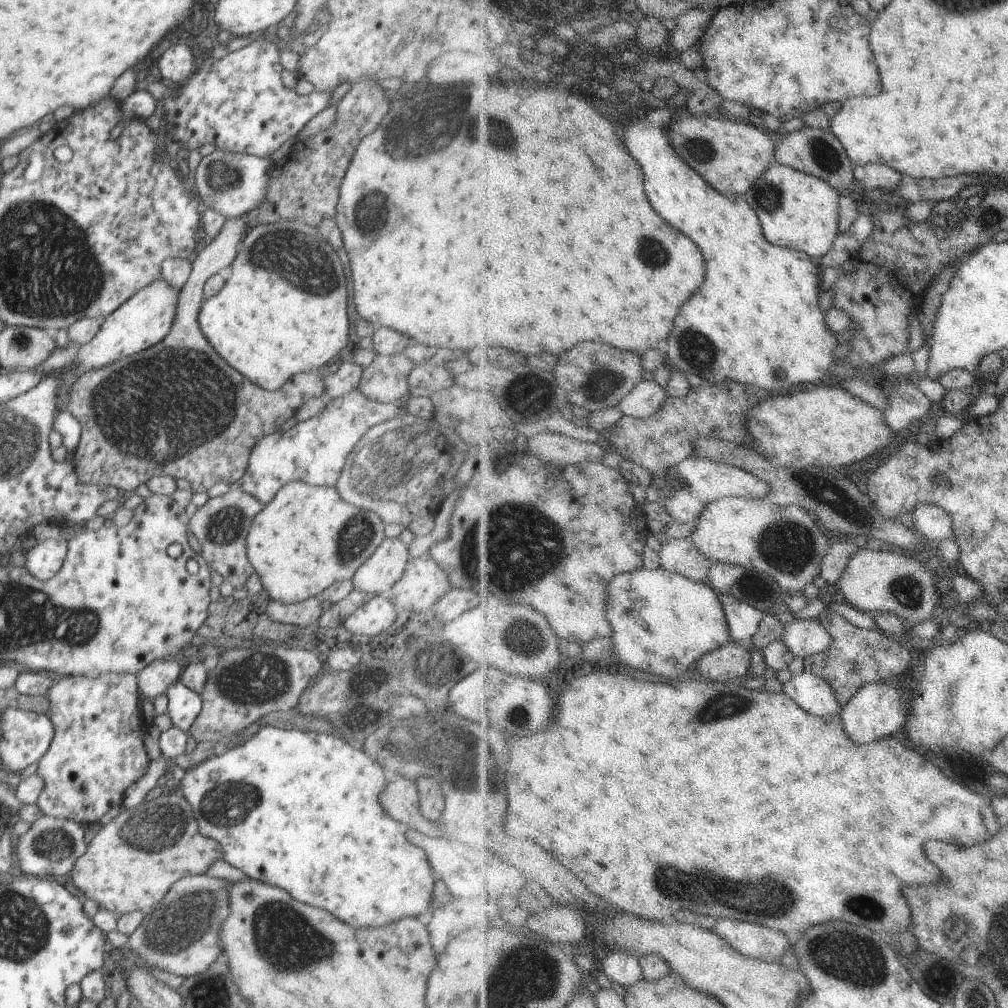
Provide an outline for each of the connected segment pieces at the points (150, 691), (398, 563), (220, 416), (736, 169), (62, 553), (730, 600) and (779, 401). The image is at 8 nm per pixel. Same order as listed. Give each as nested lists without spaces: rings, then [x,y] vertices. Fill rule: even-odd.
[[[174,658],[154,660],[138,674],[139,692],[144,698],[154,701],[154,698],[166,693],[181,678],[180,672],[182,668]]]
[[[385,537],[376,552],[354,573],[353,590],[388,595],[394,583],[400,580],[408,559],[407,545],[398,537]]]
[[[253,211],[244,214],[242,218],[225,219],[220,234],[194,255],[190,276],[178,294],[178,308],[172,328],[158,344],[128,358],[122,358],[110,366],[79,374],[72,384],[67,394],[68,401],[64,404],[66,410],[82,426],[81,438],[72,461],[80,482],[93,486],[110,485],[124,496],[133,494],[140,484],[147,484],[151,475],[174,476],[176,479],[188,480],[194,494],[206,493],[218,482],[226,488],[244,476],[250,450],[258,442],[258,438],[264,438],[266,434],[279,430],[310,398],[325,398],[324,380],[318,370],[290,377],[288,382],[296,382],[290,390],[269,391],[256,386],[226,364],[200,330],[198,316],[202,310],[204,284],[216,273],[227,272],[238,254],[247,229],[255,223],[257,213],[258,211]]]
[[[701,116],[681,120],[669,127],[670,142],[716,190],[744,196],[770,172],[778,161],[778,141],[756,124],[732,117]]]
[[[42,539],[26,552],[24,567],[38,580],[50,580],[62,568],[68,548],[67,539]]]
[[[732,594],[721,595],[721,600],[725,604],[726,614],[730,620],[730,630],[734,634],[733,640],[749,642],[758,634],[767,613]]]
[[[821,383],[790,396],[774,396],[756,406],[748,420],[754,437],[750,448],[758,450],[775,467],[840,469],[866,460],[894,442],[895,430],[886,418],[887,411],[872,406],[841,386]]]

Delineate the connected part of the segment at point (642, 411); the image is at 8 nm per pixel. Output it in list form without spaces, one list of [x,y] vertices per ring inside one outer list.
[[[643,381],[629,397],[621,402],[620,407],[625,416],[648,419],[656,412],[660,412],[668,400],[670,400],[670,394],[660,382]]]

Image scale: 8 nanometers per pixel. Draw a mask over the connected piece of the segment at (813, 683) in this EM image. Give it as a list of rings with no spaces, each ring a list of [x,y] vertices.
[[[807,670],[784,684],[785,692],[792,696],[804,710],[828,717],[842,713],[843,706],[836,690],[826,678]]]

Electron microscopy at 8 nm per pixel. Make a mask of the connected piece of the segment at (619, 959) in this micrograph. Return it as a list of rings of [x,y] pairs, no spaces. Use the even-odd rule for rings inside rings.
[[[628,950],[609,951],[604,959],[604,970],[608,979],[627,988],[645,978],[645,967],[642,966],[641,957]]]

